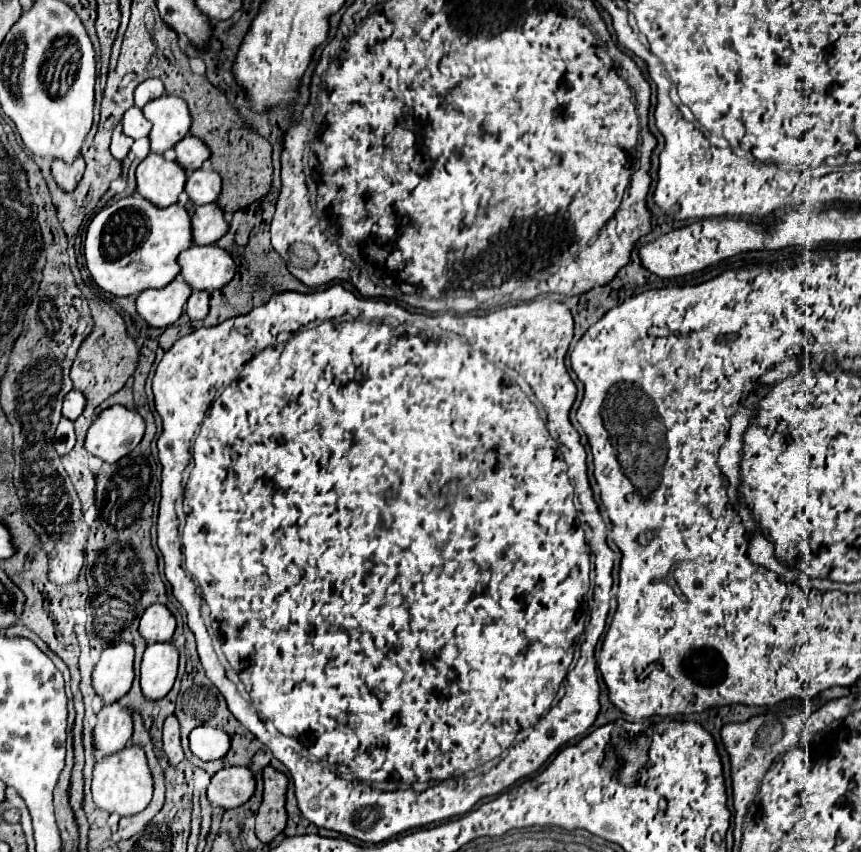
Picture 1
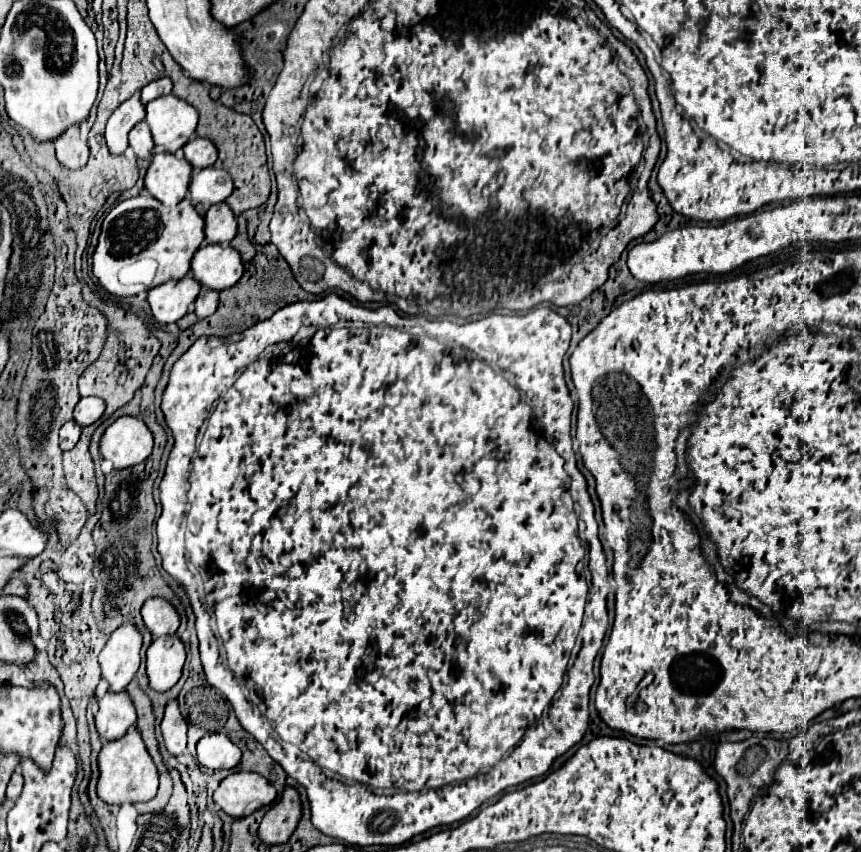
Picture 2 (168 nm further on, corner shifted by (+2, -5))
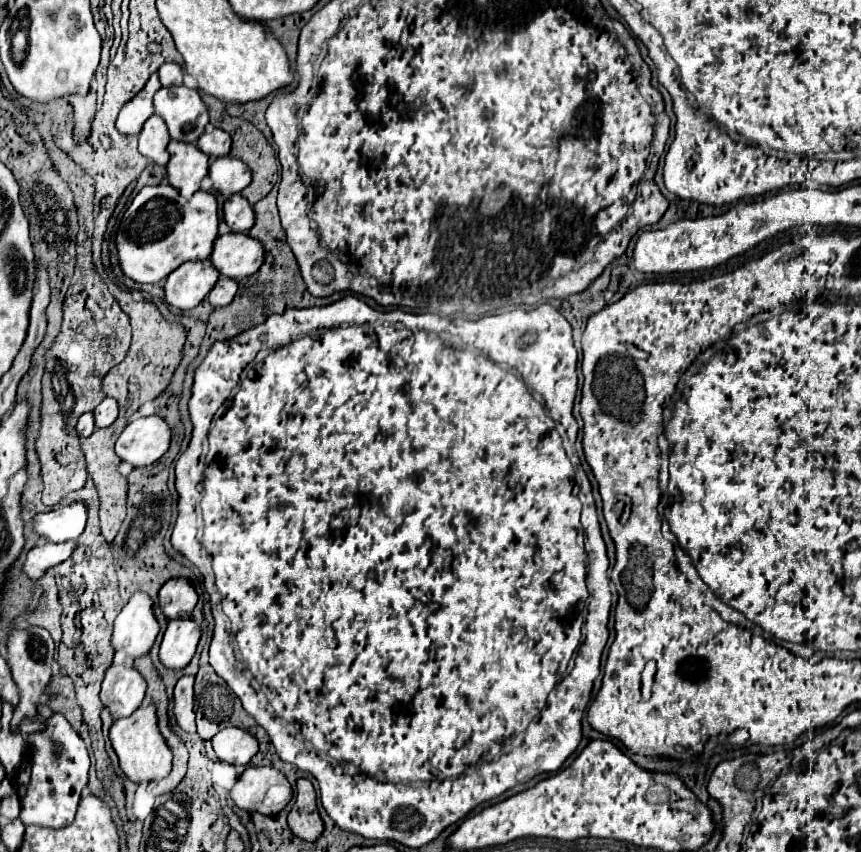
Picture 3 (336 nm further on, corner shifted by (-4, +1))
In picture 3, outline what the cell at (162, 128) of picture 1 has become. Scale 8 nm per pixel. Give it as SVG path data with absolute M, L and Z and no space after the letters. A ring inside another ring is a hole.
M162 87L154 95L154 109L160 115L172 139L196 143L208 125L206 105L196 89L180 87Z

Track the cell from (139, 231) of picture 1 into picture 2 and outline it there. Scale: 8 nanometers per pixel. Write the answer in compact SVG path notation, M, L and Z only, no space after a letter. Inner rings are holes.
M148 193L118 203L102 221L98 245L92 255L92 273L114 297L132 297L166 281L184 277L190 257L204 239L202 217L188 199L176 207L164 207Z

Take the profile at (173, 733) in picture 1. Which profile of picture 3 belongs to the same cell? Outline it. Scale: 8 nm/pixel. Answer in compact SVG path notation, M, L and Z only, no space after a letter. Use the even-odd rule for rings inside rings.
M184 675L174 689L174 713L178 725L188 731L196 733L196 713L194 713L194 675Z

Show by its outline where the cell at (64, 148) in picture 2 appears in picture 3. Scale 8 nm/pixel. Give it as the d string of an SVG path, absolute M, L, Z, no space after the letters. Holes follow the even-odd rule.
M92 85L86 95L72 93L68 99L70 99L70 103L72 103L74 111L76 111L74 135L76 135L76 141L80 141L80 139L84 139L88 135L90 123L92 123L94 113L96 113L96 87Z

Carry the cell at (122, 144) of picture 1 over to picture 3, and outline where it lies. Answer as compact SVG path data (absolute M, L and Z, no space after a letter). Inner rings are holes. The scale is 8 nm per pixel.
M154 73L146 87L130 101L122 107L120 115L118 115L118 121L116 121L116 127L118 131L122 133L134 133L138 135L138 131L142 129L144 121L154 113L154 105L152 105L152 97L154 93L160 89L160 79L158 79L158 73Z

